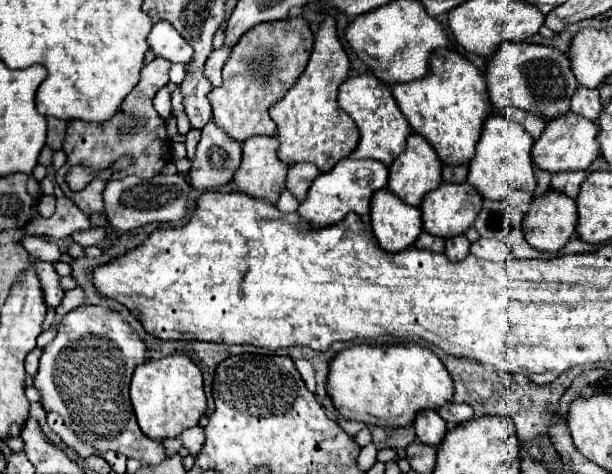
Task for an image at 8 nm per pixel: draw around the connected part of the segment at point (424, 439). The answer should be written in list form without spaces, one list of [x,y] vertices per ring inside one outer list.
[[[420,411],[416,415],[414,429],[416,429],[418,441],[424,445],[432,445],[432,447],[438,447],[444,441],[446,431],[448,431],[444,419],[440,419],[436,411]]]

